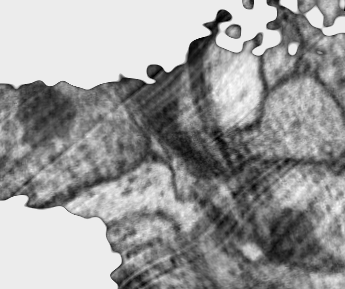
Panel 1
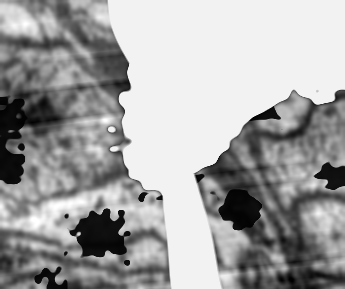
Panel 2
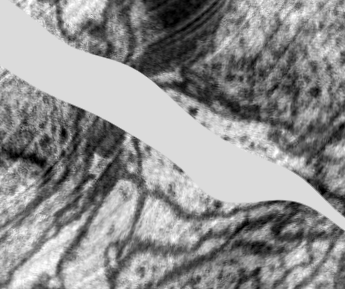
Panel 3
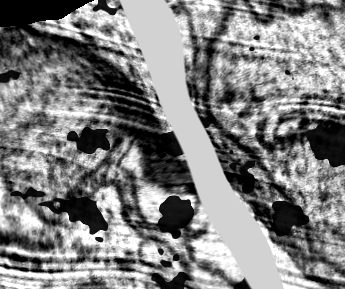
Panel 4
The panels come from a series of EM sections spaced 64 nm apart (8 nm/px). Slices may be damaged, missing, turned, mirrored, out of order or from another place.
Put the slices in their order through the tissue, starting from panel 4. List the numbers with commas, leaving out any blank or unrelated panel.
4, 3, 2, 1

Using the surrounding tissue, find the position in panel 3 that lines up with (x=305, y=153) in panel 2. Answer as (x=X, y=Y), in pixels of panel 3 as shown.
(x=33, y=105)

